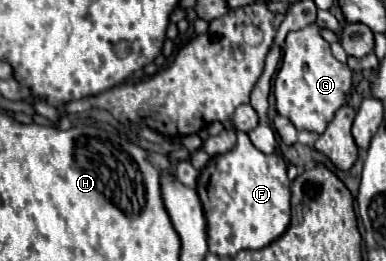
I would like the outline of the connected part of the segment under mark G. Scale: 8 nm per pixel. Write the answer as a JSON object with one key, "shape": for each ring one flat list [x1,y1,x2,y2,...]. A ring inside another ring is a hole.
{"shape":[[317,24,287,34,283,46,283,62,275,76,273,94,277,112,289,118,297,130,313,130,317,134,323,134,335,112,345,104,351,82,353,72,345,64,335,60,329,44,321,38]]}

